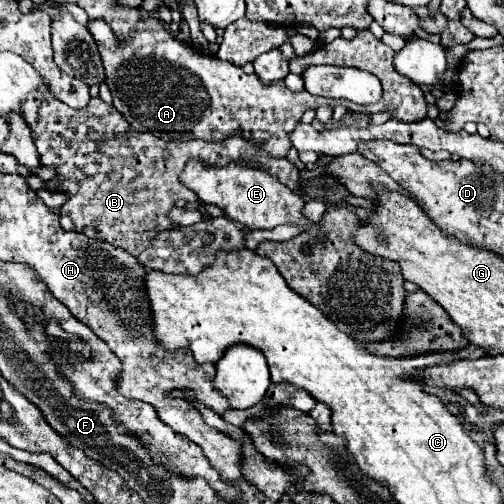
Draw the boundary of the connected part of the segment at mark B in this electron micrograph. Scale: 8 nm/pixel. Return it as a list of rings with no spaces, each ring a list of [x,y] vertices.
[[[92,98],[88,108],[74,110],[66,106],[60,100],[48,100],[48,104],[24,104],[22,112],[26,124],[32,128],[32,134],[36,136],[36,148],[40,152],[44,166],[54,166],[58,170],[58,178],[62,182],[62,192],[70,196],[70,200],[60,208],[60,224],[66,230],[84,232],[88,238],[104,238],[110,244],[116,244],[124,248],[130,254],[144,252],[144,246],[148,246],[148,240],[156,236],[156,232],[164,228],[172,228],[174,224],[168,218],[168,212],[178,200],[194,202],[198,200],[194,192],[190,192],[184,184],[180,184],[179,176],[188,160],[204,162],[204,166],[228,166],[232,162],[246,164],[256,170],[264,170],[272,176],[276,176],[282,184],[298,192],[296,184],[300,180],[300,172],[296,166],[292,166],[286,158],[270,158],[264,156],[258,148],[248,144],[248,140],[232,138],[222,142],[204,142],[204,140],[162,140],[148,132],[136,132],[124,116],[110,104],[104,104],[100,98]]]

